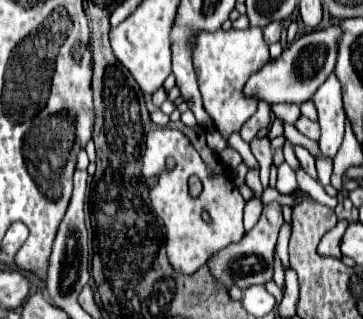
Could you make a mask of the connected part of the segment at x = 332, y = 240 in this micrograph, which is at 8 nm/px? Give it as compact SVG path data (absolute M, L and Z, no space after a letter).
M339 220L337 222L337 226L333 228L333 230L329 230L323 238L321 238L321 242L319 242L319 246L317 246L317 252L321 254L321 256L333 256L333 258L341 258L341 250L339 250L339 238L343 236L343 230L347 228L347 220Z

